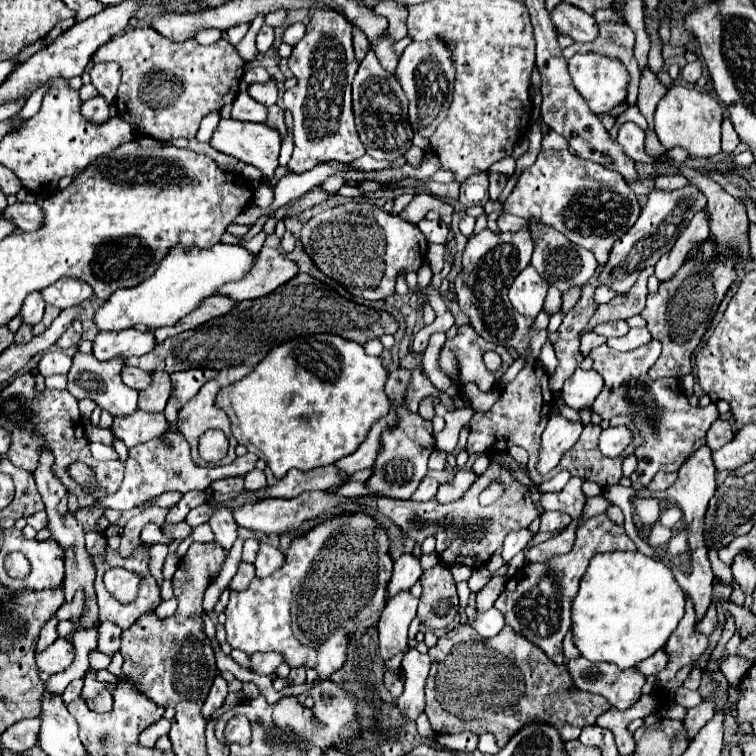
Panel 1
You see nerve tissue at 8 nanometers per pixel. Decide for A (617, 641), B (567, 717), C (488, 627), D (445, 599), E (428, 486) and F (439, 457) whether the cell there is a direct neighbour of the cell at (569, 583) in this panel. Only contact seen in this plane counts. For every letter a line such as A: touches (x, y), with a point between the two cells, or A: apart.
A: touches (583, 575)
B: touches (534, 644)
C: touches (501, 614)
D: apart
E: apart
F: apart

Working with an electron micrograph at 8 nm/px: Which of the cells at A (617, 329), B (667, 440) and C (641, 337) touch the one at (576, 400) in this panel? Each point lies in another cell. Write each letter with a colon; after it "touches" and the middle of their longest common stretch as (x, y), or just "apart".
A: apart
B: touches (603, 385)
C: apart

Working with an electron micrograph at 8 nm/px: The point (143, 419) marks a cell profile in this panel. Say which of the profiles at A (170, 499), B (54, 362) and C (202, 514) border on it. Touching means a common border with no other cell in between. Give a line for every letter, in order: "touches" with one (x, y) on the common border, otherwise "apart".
A: apart
B: apart
C: apart

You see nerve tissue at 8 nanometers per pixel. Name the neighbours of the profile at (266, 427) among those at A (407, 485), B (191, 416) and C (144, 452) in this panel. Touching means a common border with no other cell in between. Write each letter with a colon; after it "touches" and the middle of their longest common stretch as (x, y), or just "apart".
A: touches (386, 394)
B: touches (223, 408)
C: touches (254, 453)

